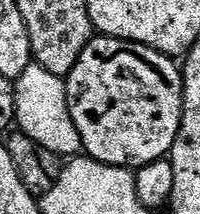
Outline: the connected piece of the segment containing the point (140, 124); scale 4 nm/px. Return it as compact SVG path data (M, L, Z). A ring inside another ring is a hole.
M95 34L84 44L83 51L75 57L70 68L71 77L66 77L65 83L67 86L67 98L71 109L71 116L75 119L80 141L82 141L84 145L88 144L88 146L92 148L88 148L92 153L102 154L104 157L110 158L115 162L131 162L127 160L150 162L153 160L162 160L170 153L173 142L179 133L179 123L181 122L181 114L183 113L183 73L180 65L176 63L172 57L167 56L163 52L159 52L158 49L152 45L140 43L137 40Z

